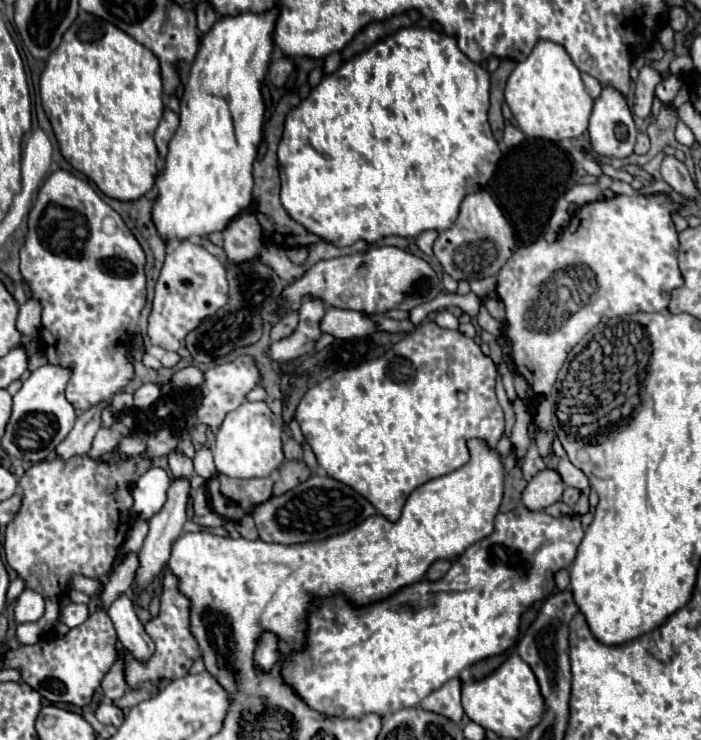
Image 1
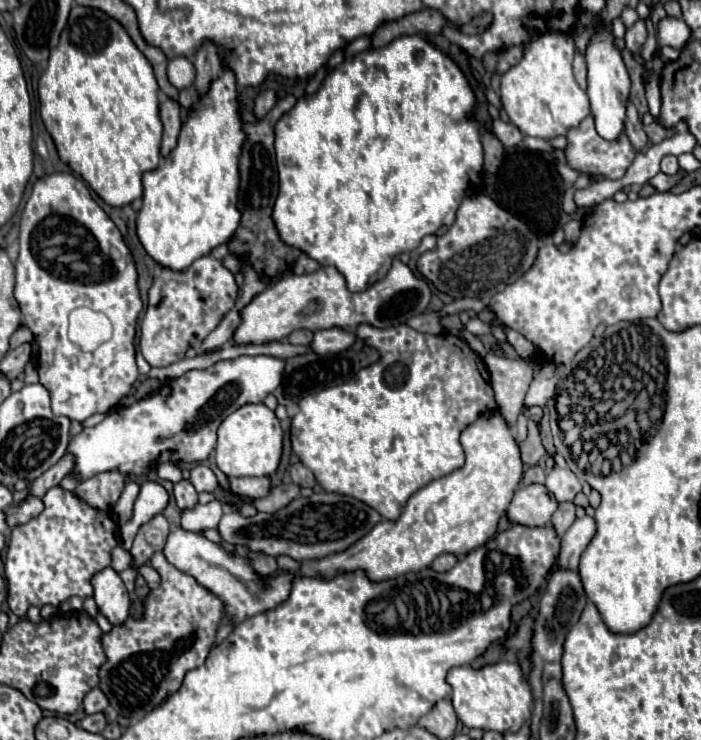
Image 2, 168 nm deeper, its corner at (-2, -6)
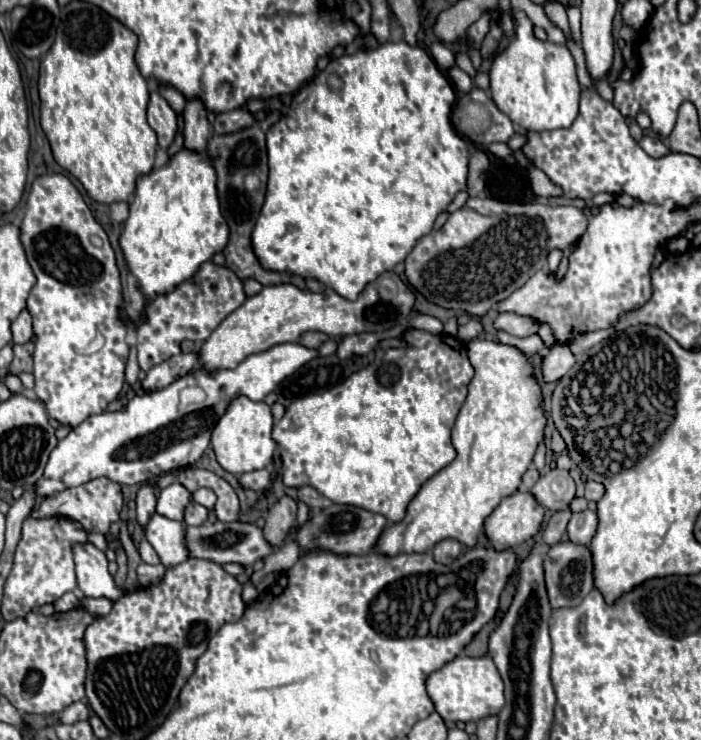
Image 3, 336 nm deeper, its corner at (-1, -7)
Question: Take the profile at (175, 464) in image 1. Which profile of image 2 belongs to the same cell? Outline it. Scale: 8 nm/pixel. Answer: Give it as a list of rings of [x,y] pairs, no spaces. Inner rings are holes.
[[[181,480],[181,482],[177,482],[175,488],[173,488],[173,492],[175,492],[177,506],[179,506],[181,510],[191,510],[191,508],[199,502],[199,498],[197,498],[197,490],[193,488],[193,484],[191,484],[189,480]]]

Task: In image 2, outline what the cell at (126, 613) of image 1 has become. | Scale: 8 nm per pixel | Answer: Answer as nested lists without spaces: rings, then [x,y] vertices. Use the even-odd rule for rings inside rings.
[[[107,566],[91,576],[91,586],[99,612],[105,614],[111,624],[125,622],[129,616],[131,600],[119,574],[111,566]]]

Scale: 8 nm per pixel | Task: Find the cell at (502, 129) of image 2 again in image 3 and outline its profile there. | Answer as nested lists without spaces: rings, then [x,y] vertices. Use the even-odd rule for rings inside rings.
[[[478,87],[458,99],[452,111],[452,123],[460,135],[480,147],[488,147],[496,141],[506,143],[514,135],[512,121]]]

